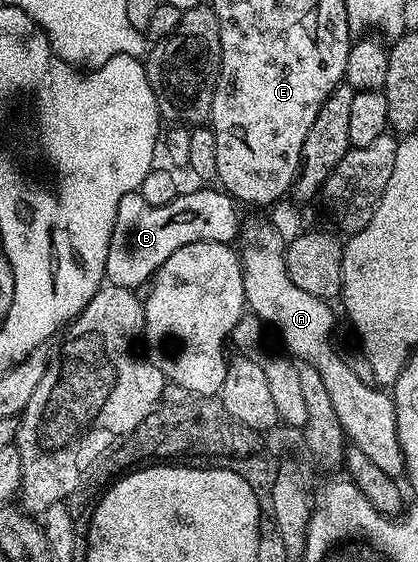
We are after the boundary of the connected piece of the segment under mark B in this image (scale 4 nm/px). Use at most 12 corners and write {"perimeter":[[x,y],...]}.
{"perimeter":[[221,189],[116,208],[106,282],[137,291],[197,242],[233,243],[239,203]]}

